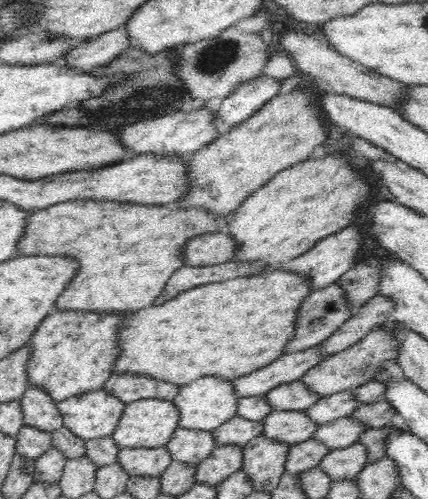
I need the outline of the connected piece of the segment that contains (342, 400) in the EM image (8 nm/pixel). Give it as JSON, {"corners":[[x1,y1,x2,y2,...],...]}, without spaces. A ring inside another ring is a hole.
{"corners":[[356,387,322,396,312,407,304,410,304,414,319,424,350,416,362,404,354,398,354,391]]}

